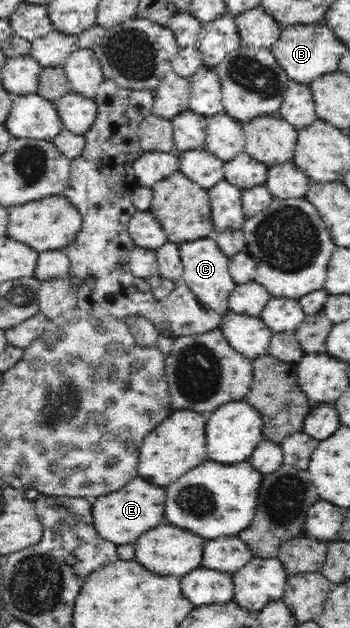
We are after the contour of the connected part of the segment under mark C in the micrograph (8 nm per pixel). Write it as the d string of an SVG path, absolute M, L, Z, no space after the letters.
M207 236L189 242L178 244L179 254L183 262L182 278L188 288L197 296L200 303L205 307L211 307L213 311L221 313L222 316L227 312L226 300L229 293L233 291L232 275L228 270L228 257L219 249L219 244L214 236Z

